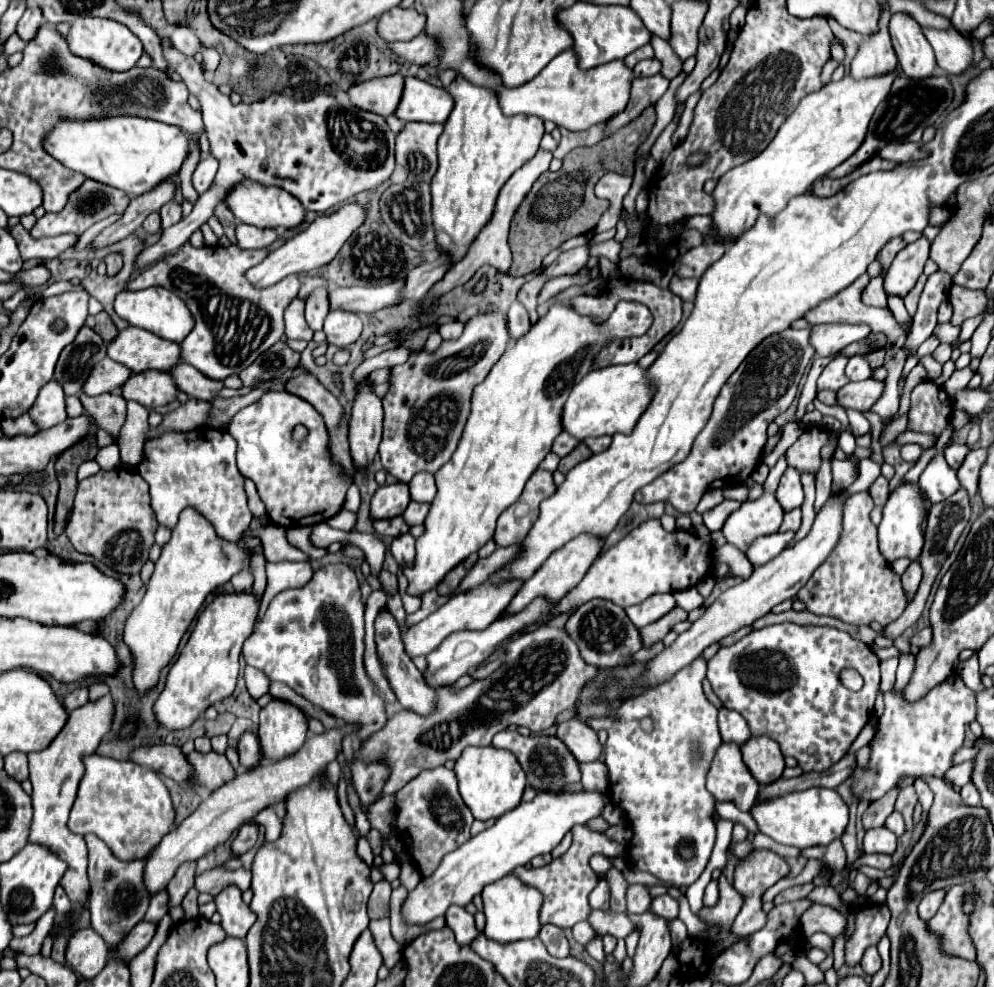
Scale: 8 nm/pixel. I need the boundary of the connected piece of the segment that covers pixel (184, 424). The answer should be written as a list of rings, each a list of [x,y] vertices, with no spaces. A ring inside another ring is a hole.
[[[189,398],[181,408],[169,412],[163,416],[163,422],[157,426],[157,430],[179,430],[179,432],[187,432],[187,430],[195,430],[199,426],[205,426],[209,412],[211,412],[211,402],[203,400],[195,400]]]

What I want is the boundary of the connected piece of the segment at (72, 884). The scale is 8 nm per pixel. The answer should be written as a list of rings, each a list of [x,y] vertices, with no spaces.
[[[103,696],[97,702],[87,702],[85,706],[69,712],[67,724],[55,736],[55,740],[39,752],[29,754],[29,770],[31,770],[31,804],[33,804],[33,818],[29,828],[29,842],[49,848],[57,854],[63,862],[67,862],[67,872],[63,874],[63,886],[73,906],[85,904],[89,894],[89,878],[87,878],[87,846],[83,836],[69,832],[67,818],[69,810],[77,796],[77,786],[83,776],[83,754],[95,752],[99,742],[109,734],[113,720],[113,700],[111,696]]]

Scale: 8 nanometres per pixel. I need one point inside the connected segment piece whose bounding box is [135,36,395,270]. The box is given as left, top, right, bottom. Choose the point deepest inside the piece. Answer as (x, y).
(323, 153)

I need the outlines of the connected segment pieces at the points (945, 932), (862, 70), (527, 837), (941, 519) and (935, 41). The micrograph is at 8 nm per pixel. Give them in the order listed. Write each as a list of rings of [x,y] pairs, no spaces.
[[[955,886],[947,892],[939,912],[929,920],[929,928],[943,938],[943,948],[949,954],[975,960],[975,946],[967,936],[969,912],[963,912],[963,886]]]
[[[883,8],[881,14],[881,30],[877,34],[873,34],[871,38],[867,38],[861,46],[857,56],[851,62],[851,78],[853,80],[863,80],[863,78],[871,78],[871,76],[885,76],[885,72],[893,72],[897,66],[897,56],[895,50],[891,46],[891,38],[889,38],[889,16],[891,12],[887,8]]]
[[[565,792],[565,794],[537,794],[533,802],[521,802],[515,810],[497,818],[497,822],[467,840],[467,844],[459,846],[455,852],[449,852],[433,876],[421,878],[415,890],[407,894],[407,900],[401,906],[401,916],[407,926],[423,926],[437,916],[445,916],[451,904],[467,906],[473,902],[481,890],[511,874],[517,866],[525,866],[533,856],[551,852],[567,830],[575,824],[585,824],[587,820],[601,814],[607,804],[607,794],[603,792]]]
[[[959,488],[959,490],[957,490],[953,496],[949,496],[947,500],[933,504],[933,506],[929,508],[929,522],[927,522],[927,532],[925,532],[925,546],[923,546],[923,552],[921,552],[921,556],[919,556],[919,562],[921,562],[921,568],[923,568],[923,580],[921,580],[921,586],[919,586],[919,590],[917,590],[913,602],[907,606],[907,610],[905,610],[895,622],[891,622],[889,626],[885,626],[883,632],[875,632],[875,630],[871,630],[869,626],[851,626],[851,624],[845,624],[843,630],[849,632],[851,636],[855,636],[857,640],[863,640],[865,644],[873,644],[873,640],[875,640],[877,636],[885,636],[885,638],[895,640],[899,634],[903,634],[907,628],[911,628],[911,626],[921,618],[923,608],[925,608],[925,602],[927,602],[927,596],[929,596],[931,586],[933,586],[933,582],[935,582],[935,576],[939,574],[939,570],[941,570],[945,558],[947,558],[949,552],[953,550],[953,546],[955,546],[955,542],[959,540],[961,532],[965,530],[965,526],[967,526],[967,522],[969,522],[969,516],[971,516],[969,496],[967,496],[967,492],[963,492],[963,488]]]
[[[923,28],[929,44],[935,50],[936,62],[947,74],[963,72],[971,62],[971,54],[965,54],[965,38],[955,30],[929,30]]]

